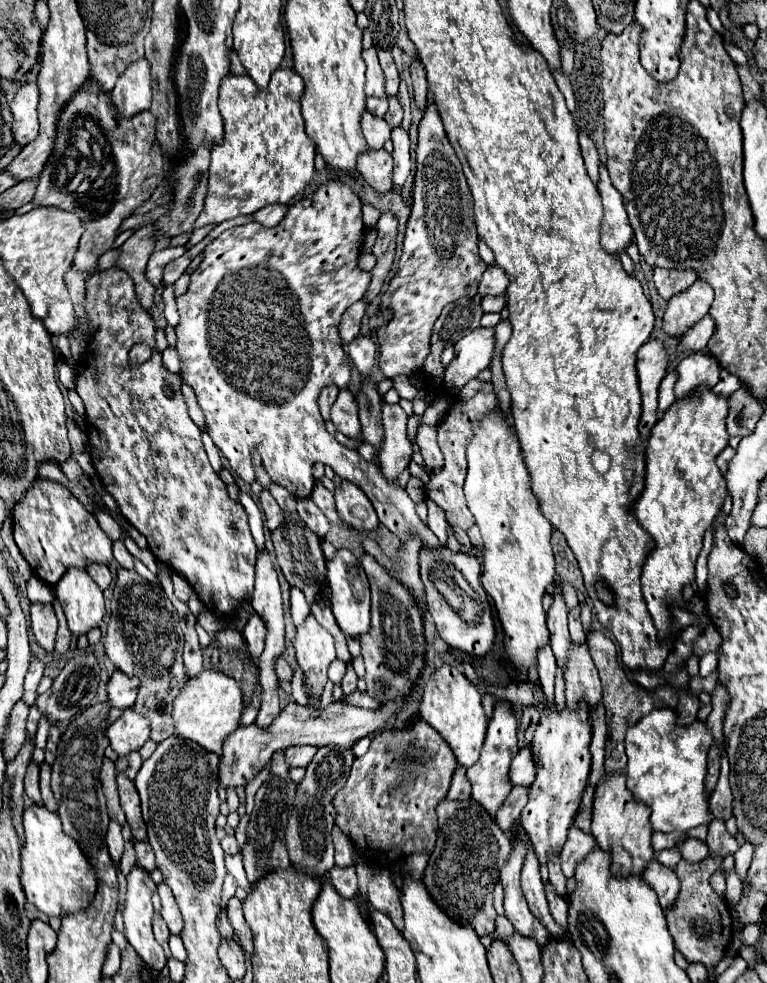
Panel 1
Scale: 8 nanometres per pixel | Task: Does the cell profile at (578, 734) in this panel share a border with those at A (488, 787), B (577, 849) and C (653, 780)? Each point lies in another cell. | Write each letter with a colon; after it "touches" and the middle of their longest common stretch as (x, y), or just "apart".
A: touches (504, 700)
B: touches (564, 841)
C: apart

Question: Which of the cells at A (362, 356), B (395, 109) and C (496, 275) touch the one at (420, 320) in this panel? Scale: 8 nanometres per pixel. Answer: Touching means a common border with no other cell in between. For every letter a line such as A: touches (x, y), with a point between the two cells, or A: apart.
A: touches (377, 352)
B: apart
C: touches (480, 279)

